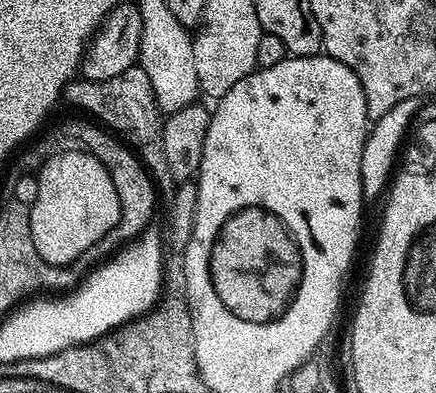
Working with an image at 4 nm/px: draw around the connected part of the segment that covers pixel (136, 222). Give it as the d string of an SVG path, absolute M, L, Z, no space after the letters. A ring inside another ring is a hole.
M89 119L82 120L72 123L73 133L80 142L78 144L94 155L111 173L111 177L115 181L115 189L119 193L122 219L125 221L125 223L121 221L121 231L113 231L113 235L109 235L109 239L105 239L105 243L101 243L101 258L104 261L124 247L127 241L140 236L141 231L149 223L154 222L153 206L157 203L159 191L155 186L153 176L149 174L145 164L141 162L137 152L132 147L121 142L118 136L100 124Z

